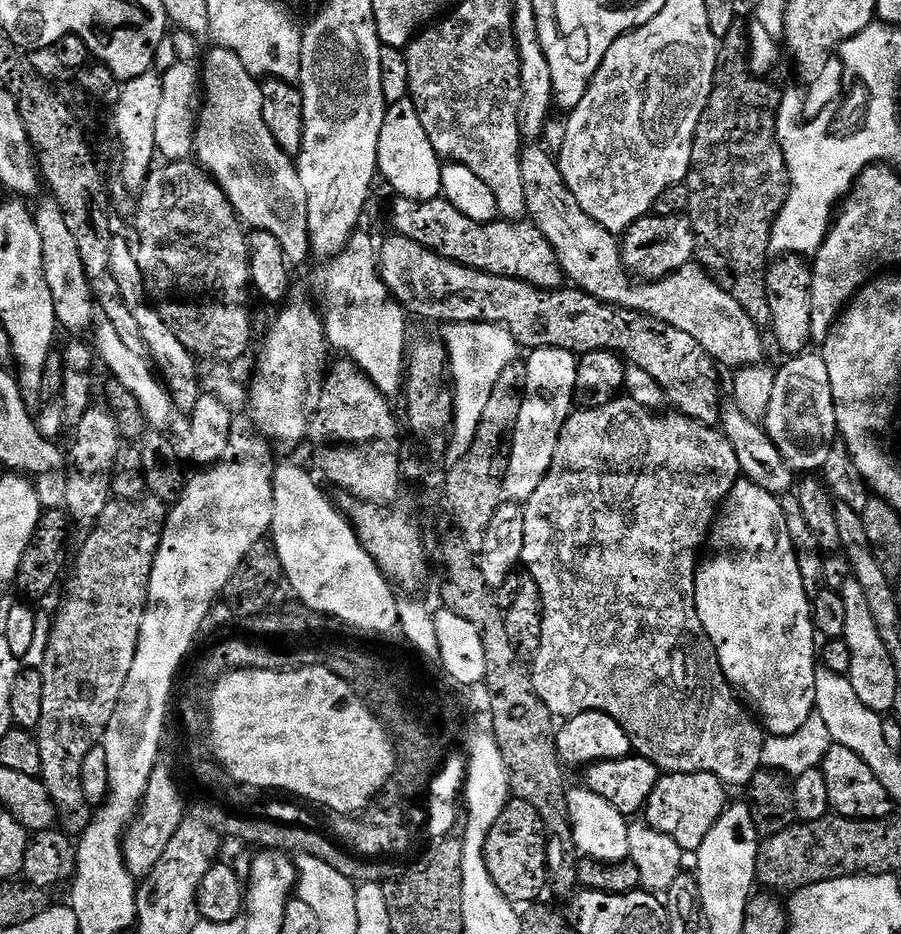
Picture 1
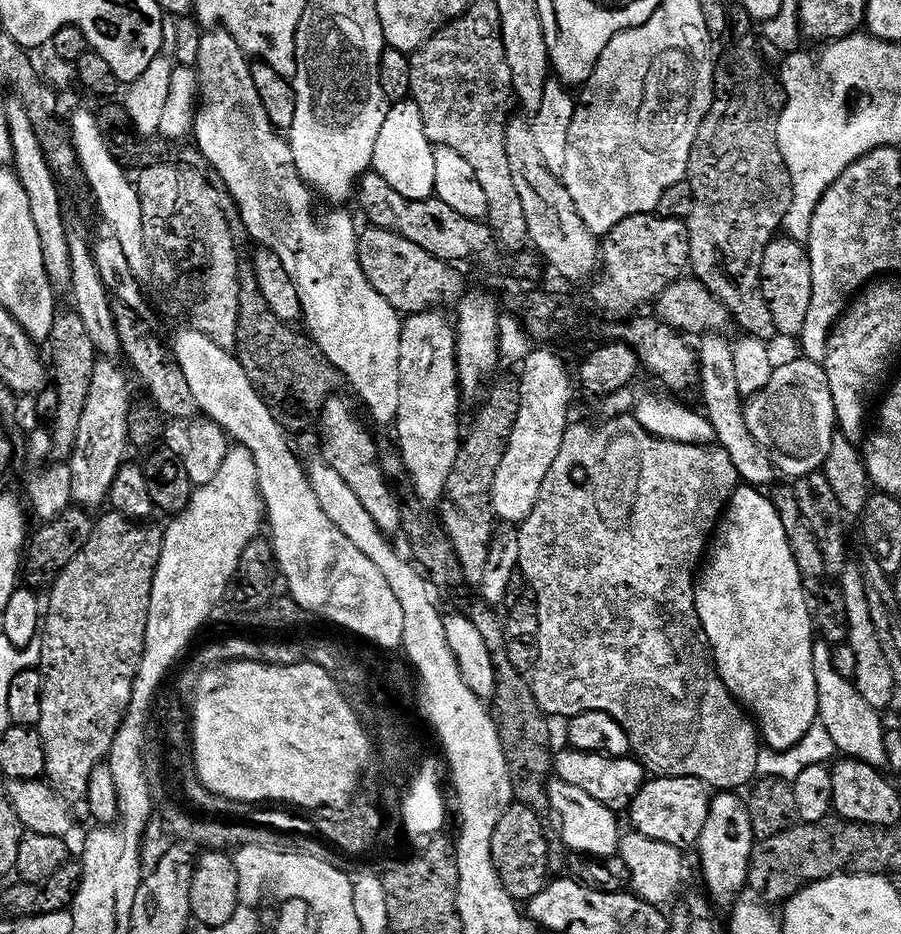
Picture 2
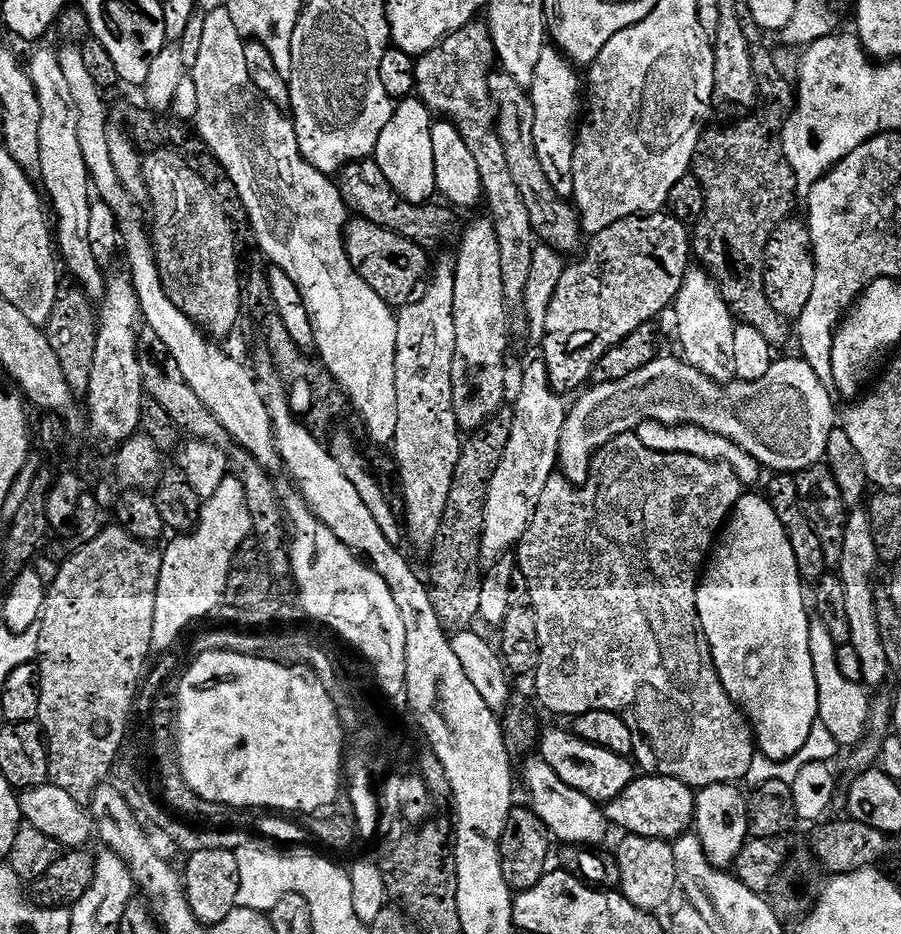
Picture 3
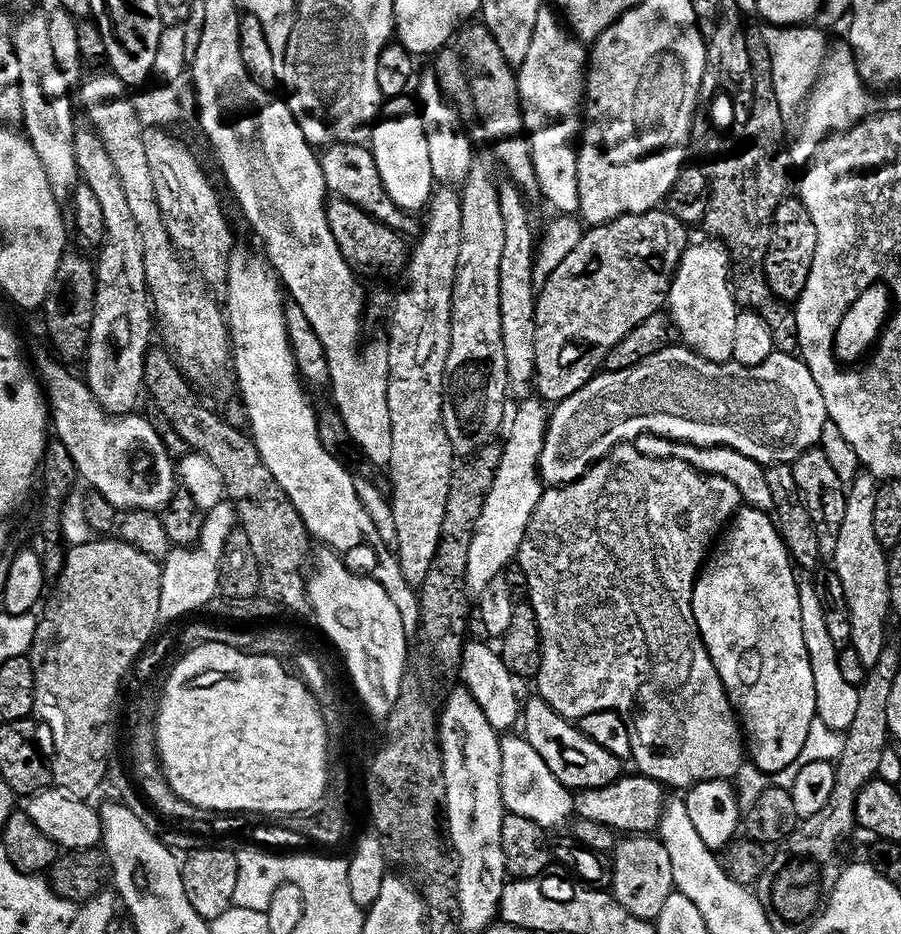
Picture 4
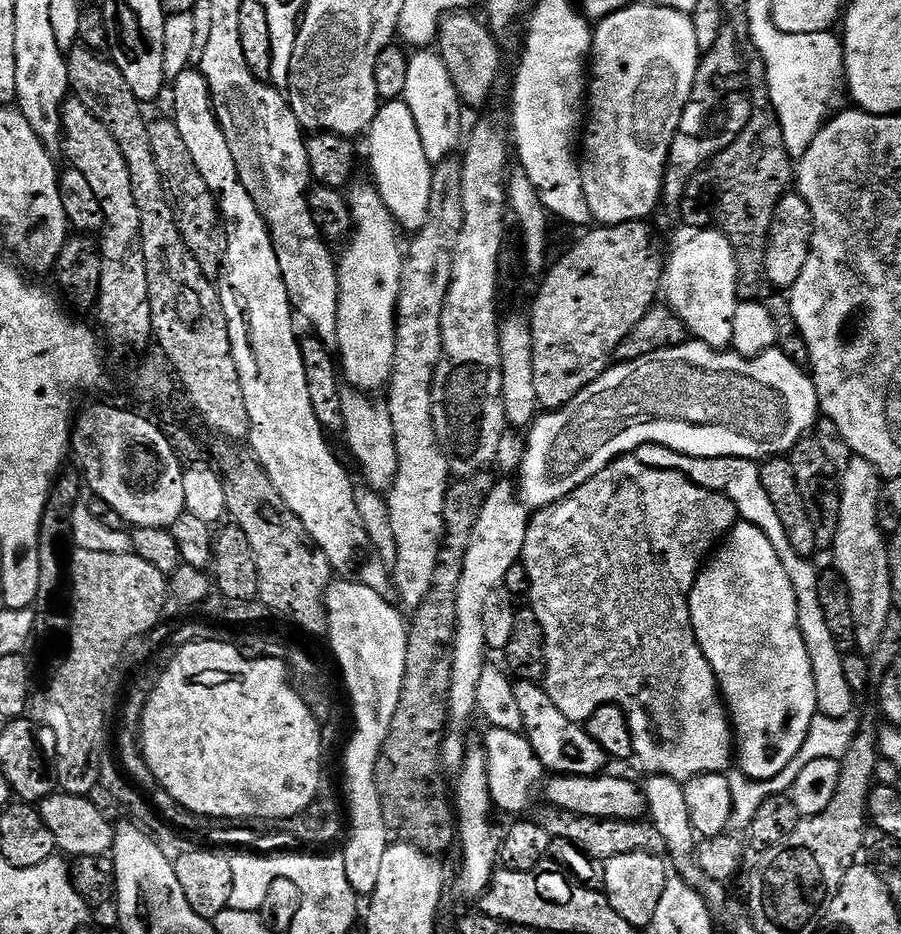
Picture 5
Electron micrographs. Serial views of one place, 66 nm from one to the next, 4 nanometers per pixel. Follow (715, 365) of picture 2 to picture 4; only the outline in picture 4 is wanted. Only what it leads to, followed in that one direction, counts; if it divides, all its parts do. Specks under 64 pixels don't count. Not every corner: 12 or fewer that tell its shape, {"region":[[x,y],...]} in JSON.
{"region":[[693,243],[668,292],[685,345],[734,354],[740,312],[724,245]]}

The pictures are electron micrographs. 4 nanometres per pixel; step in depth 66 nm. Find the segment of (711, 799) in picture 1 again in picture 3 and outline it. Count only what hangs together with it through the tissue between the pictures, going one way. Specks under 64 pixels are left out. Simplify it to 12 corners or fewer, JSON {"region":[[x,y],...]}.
{"region":[[637,775],[606,806],[629,836],[675,842],[693,827],[696,792]]}

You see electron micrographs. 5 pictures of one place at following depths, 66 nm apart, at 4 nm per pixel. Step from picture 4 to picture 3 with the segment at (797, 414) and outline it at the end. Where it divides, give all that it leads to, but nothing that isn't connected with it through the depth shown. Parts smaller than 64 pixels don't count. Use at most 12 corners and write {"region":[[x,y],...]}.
{"region":[[804,359],[722,385],[651,360],[567,409],[558,468],[649,422],[705,428],[765,469],[825,459],[838,412]]}

